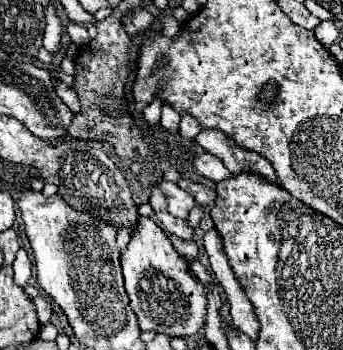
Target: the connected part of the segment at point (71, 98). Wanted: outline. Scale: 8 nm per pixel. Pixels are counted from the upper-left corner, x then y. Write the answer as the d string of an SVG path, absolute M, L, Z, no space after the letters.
M58 81L55 86L55 91L61 100L73 111L76 115L79 113L81 106L77 94L70 89L65 83Z

